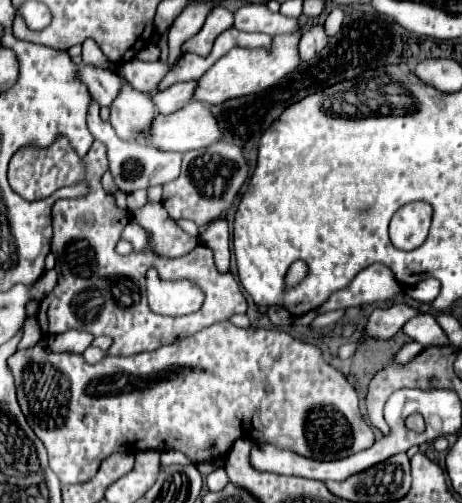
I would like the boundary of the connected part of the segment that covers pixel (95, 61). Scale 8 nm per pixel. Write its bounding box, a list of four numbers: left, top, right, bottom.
[83,45,113,69]

